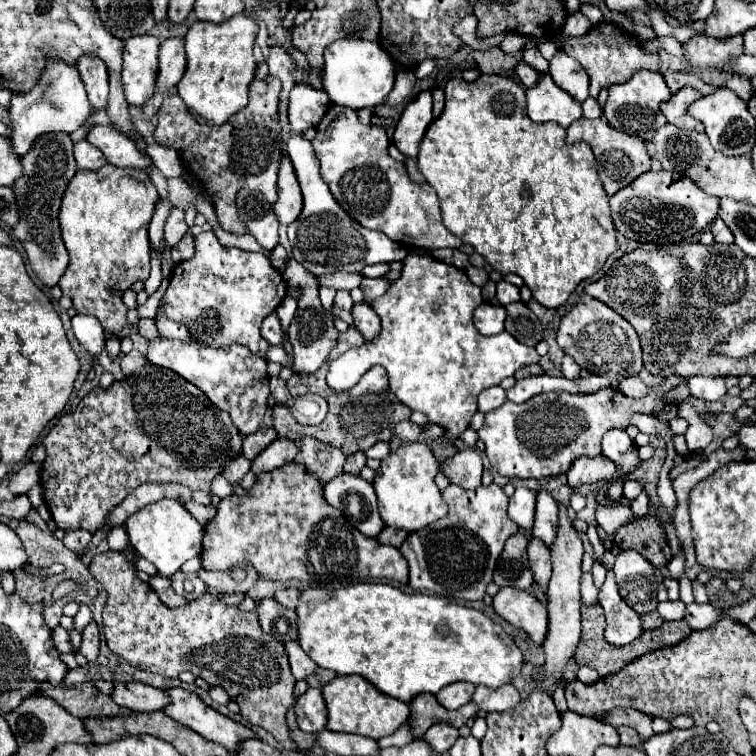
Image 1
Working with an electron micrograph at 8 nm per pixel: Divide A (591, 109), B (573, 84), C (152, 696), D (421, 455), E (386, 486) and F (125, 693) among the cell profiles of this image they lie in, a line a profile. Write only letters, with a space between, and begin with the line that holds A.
A
B
C F
D E

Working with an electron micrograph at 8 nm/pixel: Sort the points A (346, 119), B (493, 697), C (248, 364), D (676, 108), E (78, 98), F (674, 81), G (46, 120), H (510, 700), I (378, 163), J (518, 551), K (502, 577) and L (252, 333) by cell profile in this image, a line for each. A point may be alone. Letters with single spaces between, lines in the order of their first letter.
A I
B H
C
D
E G
F
J K
L

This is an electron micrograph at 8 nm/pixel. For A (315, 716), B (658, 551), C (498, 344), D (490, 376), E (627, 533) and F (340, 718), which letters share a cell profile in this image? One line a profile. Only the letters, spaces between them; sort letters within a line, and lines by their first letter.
A
B E
C D
F

